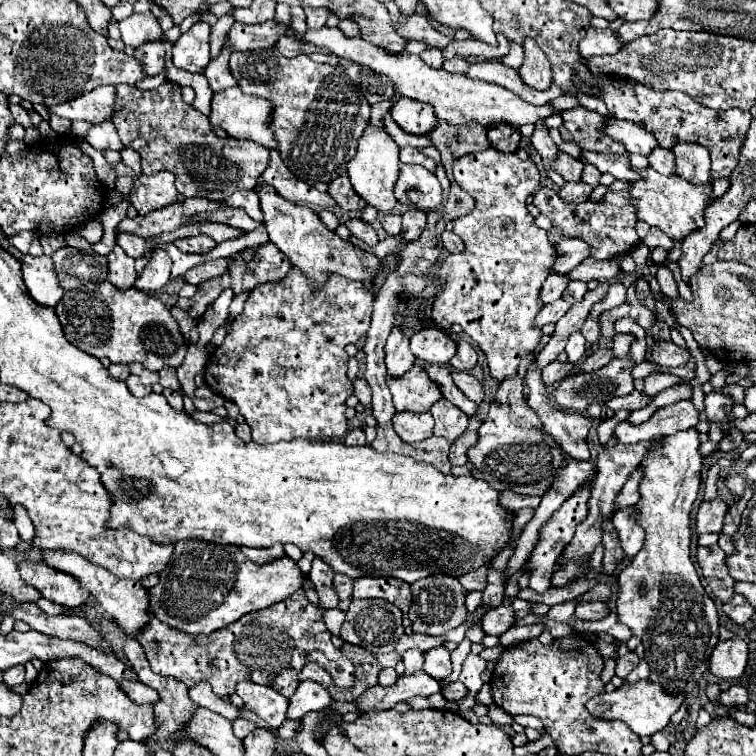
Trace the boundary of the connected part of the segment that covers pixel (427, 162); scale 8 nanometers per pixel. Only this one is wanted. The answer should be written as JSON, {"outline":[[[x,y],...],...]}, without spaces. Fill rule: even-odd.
{"outline":[[[403,148],[401,154],[399,154],[399,160],[401,160],[403,164],[419,164],[419,166],[431,170],[431,172],[435,172],[435,168],[437,168],[435,160],[423,156],[423,154],[421,154],[419,150],[415,150],[415,148]]]}

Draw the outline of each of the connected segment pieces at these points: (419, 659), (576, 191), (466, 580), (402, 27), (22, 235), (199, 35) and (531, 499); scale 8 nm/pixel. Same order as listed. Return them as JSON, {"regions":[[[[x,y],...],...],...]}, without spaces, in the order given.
{"regions":[[[[407,650],[405,652],[405,672],[407,674],[413,674],[413,672],[421,670],[423,662],[425,662],[425,656],[423,656],[421,650]]],[[[579,182],[579,184],[565,184],[561,190],[559,190],[559,196],[565,200],[565,202],[573,202],[573,204],[579,204],[579,202],[587,202],[589,200],[589,194],[591,194],[591,186],[585,184],[585,182]]],[[[483,566],[483,568],[475,570],[475,572],[463,574],[463,576],[459,578],[459,582],[463,584],[463,588],[465,588],[467,592],[475,592],[475,590],[477,590],[477,592],[483,592],[485,586],[487,586],[487,572],[489,572],[489,568]]],[[[385,2],[385,6],[389,10],[391,22],[397,28],[395,32],[401,38],[405,38],[405,40],[423,40],[423,42],[427,42],[427,44],[431,44],[435,48],[441,48],[441,50],[451,42],[451,38],[437,32],[423,14],[413,14],[409,18],[401,18],[401,12],[395,6],[395,2]]],[[[19,232],[19,234],[15,234],[15,236],[9,238],[9,242],[11,242],[21,254],[27,254],[27,250],[29,250],[29,246],[31,246],[33,240],[35,240],[35,232]]],[[[205,22],[193,24],[193,28],[175,42],[173,46],[173,66],[187,72],[205,72],[209,64],[209,30]]],[[[501,492],[501,506],[507,508],[507,510],[521,510],[521,508],[537,508],[539,506],[539,496],[521,496],[521,494],[515,494],[515,492]]]]}

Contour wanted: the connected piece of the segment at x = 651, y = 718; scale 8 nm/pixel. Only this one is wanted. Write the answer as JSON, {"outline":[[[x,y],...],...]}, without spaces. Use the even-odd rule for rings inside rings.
{"outline":[[[637,680],[635,684],[623,684],[613,692],[597,694],[587,702],[587,710],[595,718],[625,722],[637,736],[653,736],[669,724],[669,718],[681,708],[683,700],[683,696],[669,694],[659,684],[651,684],[651,680]]]}

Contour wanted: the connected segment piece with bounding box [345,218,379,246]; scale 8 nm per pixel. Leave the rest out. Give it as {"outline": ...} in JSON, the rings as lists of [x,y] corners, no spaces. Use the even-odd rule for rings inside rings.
{"outline":[[[351,218],[351,220],[345,222],[345,226],[349,228],[349,232],[351,232],[355,238],[359,238],[361,242],[365,242],[367,246],[375,246],[375,244],[379,242],[379,240],[377,240],[377,232],[373,230],[373,226],[367,224],[367,222],[363,222],[361,218]]]}

